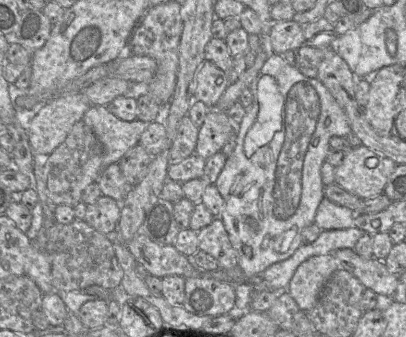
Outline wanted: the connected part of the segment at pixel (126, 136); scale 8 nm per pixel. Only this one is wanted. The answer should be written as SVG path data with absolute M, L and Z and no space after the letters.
M91 105L82 121L93 130L103 147L102 170L118 163L130 148L139 144L140 136L149 124L139 119L123 121L102 105Z

